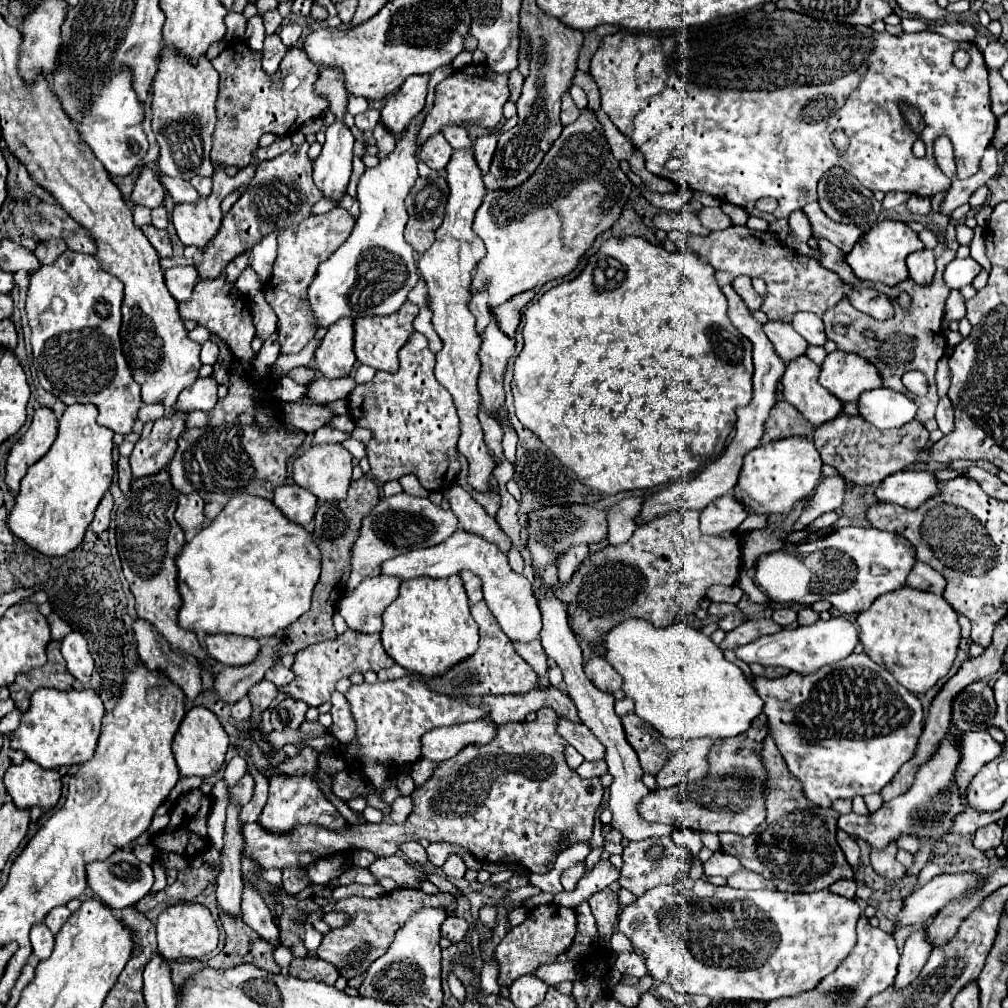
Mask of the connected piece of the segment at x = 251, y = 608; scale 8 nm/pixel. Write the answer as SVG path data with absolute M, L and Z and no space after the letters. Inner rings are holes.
M288 482L274 490L272 502L236 494L212 524L184 546L176 558L182 596L178 622L182 628L264 640L286 630L310 608L312 590L320 576L320 548L316 548L312 534L300 526L312 522L316 496Z

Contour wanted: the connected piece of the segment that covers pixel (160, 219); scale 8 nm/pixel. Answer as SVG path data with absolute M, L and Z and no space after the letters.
M164 206L152 210L152 226L154 228L166 228L168 226L168 212Z

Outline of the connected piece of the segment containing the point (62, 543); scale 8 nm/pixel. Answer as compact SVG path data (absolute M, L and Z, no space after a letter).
M72 404L60 418L56 442L22 478L20 494L8 526L14 536L44 556L64 556L84 538L94 510L112 484L112 436L114 432L96 422L96 406Z

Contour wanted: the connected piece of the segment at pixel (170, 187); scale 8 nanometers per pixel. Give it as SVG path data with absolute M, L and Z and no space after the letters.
M158 162L148 164L148 168L150 168L152 172L156 172L156 176L160 178L160 184L162 184L164 190L174 198L174 202L198 202L198 200L200 200L198 192L192 188L190 182L186 182L186 180L182 180L182 178L170 178L170 176L166 176L164 172L158 170Z

